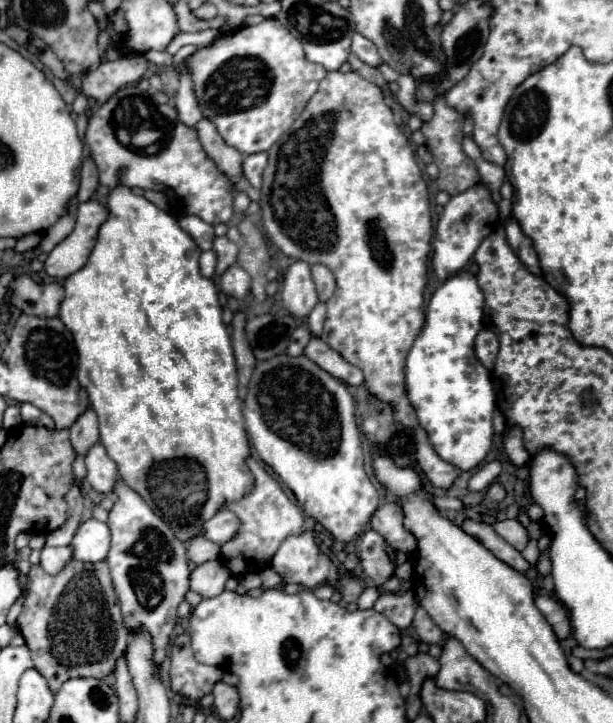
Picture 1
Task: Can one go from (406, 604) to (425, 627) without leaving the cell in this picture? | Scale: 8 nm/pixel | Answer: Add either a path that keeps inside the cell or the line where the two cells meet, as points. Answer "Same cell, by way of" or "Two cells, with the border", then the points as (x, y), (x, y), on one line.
Two cells, with the border (411, 630), (410, 625), (413, 621), (413, 616), (415, 615), (415, 612), (417, 611), (417, 608), (420, 605)

